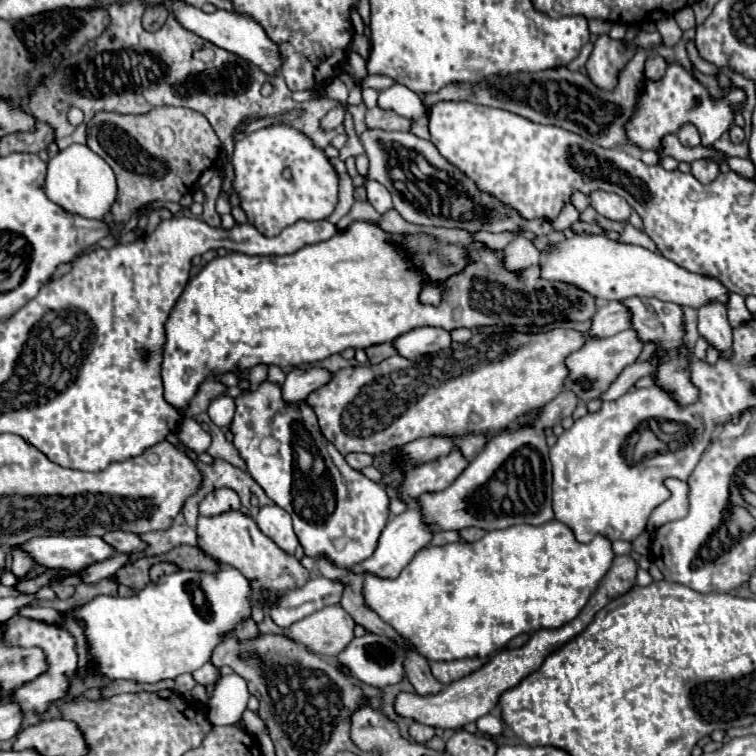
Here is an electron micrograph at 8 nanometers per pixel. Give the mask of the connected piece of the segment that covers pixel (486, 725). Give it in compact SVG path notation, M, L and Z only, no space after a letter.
M487 714L485 718L481 716L481 718L477 720L477 728L479 728L481 732L491 734L491 736L505 736L505 726L503 726L503 722L501 722L497 716L493 716L493 714Z

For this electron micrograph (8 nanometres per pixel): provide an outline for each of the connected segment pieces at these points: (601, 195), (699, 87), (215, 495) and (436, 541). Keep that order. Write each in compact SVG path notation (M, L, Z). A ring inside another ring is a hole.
M593 192L591 194L591 206L605 218L615 222L627 222L631 214L631 206L617 194L609 192Z
M669 62L661 80L643 80L643 90L637 94L637 104L625 122L627 142L639 150L659 150L661 140L667 134L677 134L681 126L693 124L701 134L701 144L711 146L733 126L735 112L743 110L745 98L743 88L731 88L725 96L713 100L709 90L685 66L679 62Z
M221 488L221 490L215 490L215 492L207 494L205 500L199 504L198 510L201 516L219 516L223 512L239 510L239 508L241 508L239 496L233 490Z
M435 532L429 546L445 546L445 544L451 544L451 542L457 542L457 532Z

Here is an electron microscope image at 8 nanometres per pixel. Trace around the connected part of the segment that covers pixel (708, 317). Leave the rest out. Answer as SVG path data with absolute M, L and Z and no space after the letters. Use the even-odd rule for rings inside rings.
M707 304L699 308L699 334L709 346L717 348L721 358L731 358L733 328L727 320L727 308L723 304Z

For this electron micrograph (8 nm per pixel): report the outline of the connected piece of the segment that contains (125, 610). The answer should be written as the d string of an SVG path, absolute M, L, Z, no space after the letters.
M225 566L217 574L181 570L163 576L159 578L159 582L155 584L151 582L147 588L143 588L131 598L97 596L95 600L85 604L83 608L73 610L71 614L83 618L91 652L95 656L99 672L105 678L159 682L201 668L211 658L213 648L221 642L223 632L233 630L241 618L251 616L251 598L253 598L253 590L249 588L249 582L241 576L241 572L237 572L231 566Z

